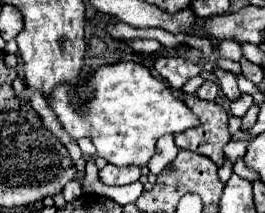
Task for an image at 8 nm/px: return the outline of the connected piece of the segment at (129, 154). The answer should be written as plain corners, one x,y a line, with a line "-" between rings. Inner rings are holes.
117,62
101,66
89,78
89,86
95,88
95,96
83,106
83,112
69,104
73,92
63,84
49,96
49,106
75,140
89,138
95,144
97,154
109,164
147,166
161,136
199,126
199,118
187,108
187,104
183,104
183,100
171,92
165,80
155,78
143,64

